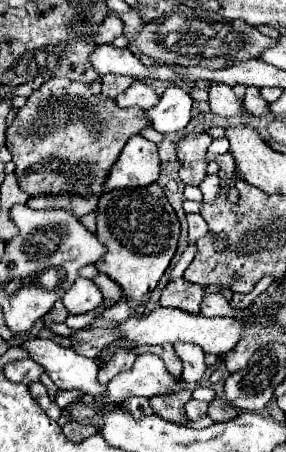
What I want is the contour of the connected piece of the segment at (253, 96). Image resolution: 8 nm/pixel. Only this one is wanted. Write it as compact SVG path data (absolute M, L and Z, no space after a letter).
M252 86L252 88L246 88L244 106L246 106L248 112L252 112L254 116L266 116L266 114L268 114L268 104L260 98L260 92L258 92L254 86Z

